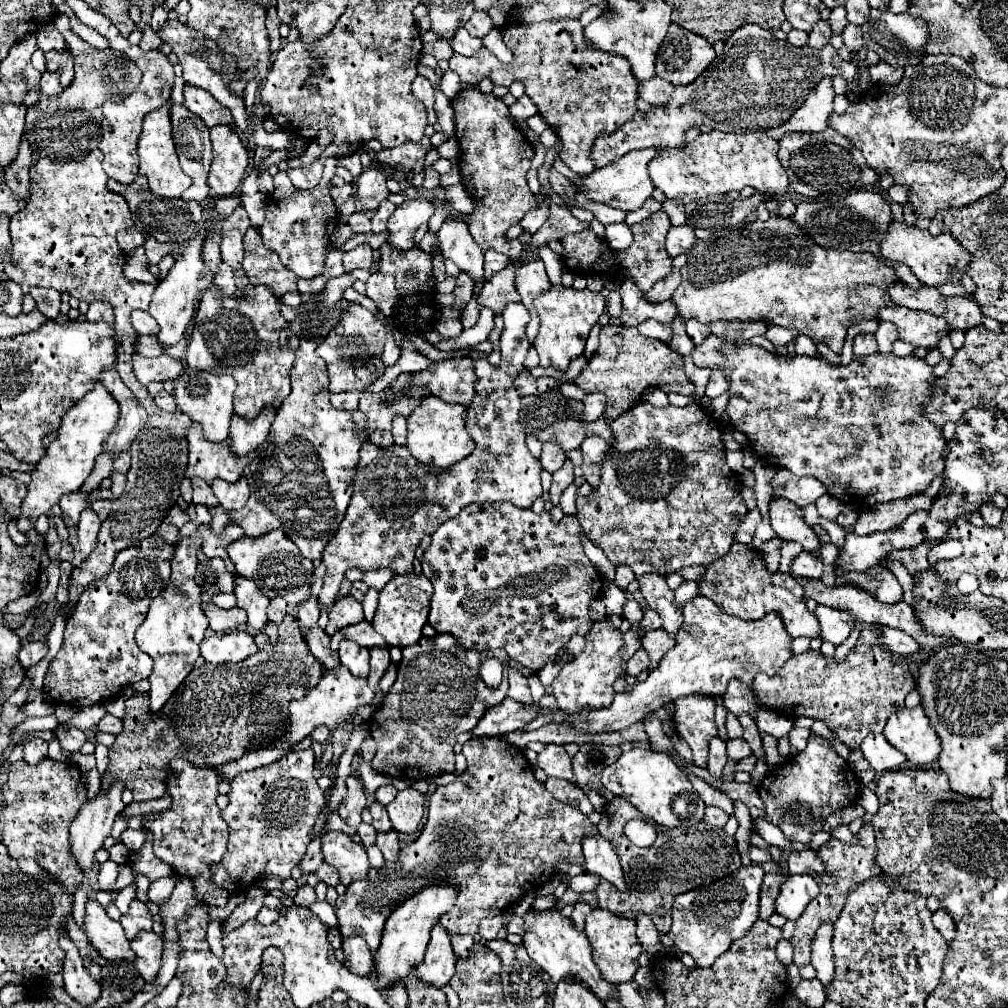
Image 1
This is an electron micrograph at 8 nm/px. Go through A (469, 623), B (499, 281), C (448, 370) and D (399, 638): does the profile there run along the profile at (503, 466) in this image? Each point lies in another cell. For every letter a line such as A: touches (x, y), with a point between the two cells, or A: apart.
A: touches (481, 503)
B: touches (509, 303)
C: touches (475, 384)
D: touches (404, 573)

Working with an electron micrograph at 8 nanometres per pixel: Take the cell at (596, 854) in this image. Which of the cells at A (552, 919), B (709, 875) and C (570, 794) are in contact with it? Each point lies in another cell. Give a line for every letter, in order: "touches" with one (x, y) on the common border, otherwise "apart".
A: apart
B: touches (619, 863)
C: apart

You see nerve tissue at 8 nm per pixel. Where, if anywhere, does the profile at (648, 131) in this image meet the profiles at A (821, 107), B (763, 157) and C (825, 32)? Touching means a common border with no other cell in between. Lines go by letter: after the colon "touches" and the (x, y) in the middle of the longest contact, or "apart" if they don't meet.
A: touches (800, 105)
B: touches (736, 131)
C: touches (817, 47)

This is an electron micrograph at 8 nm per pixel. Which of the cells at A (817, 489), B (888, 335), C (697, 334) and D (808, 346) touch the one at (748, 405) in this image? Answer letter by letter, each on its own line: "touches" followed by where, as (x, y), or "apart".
A: touches (804, 476)
B: touches (884, 353)
C: touches (704, 341)
D: touches (804, 355)

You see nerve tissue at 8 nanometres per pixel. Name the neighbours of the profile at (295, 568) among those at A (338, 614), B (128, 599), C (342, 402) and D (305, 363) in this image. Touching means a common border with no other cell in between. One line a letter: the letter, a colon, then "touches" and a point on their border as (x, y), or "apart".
A: apart
B: apart
C: apart
D: touches (286, 536)

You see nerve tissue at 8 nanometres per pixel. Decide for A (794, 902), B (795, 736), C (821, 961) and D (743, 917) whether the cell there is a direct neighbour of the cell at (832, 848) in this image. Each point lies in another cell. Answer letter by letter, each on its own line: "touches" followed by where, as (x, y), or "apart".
A: touches (806, 905)
B: apart
C: touches (814, 935)
D: apart

